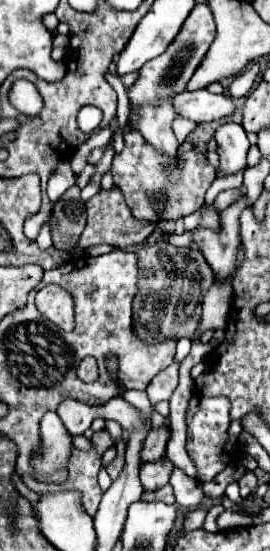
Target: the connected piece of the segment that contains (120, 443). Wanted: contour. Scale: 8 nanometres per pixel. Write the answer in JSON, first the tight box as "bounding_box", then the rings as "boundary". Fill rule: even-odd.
{"bounding_box":[106,437,126,481],"boundary":[[[122,437],[118,439],[115,447],[118,449],[117,456],[111,463],[106,466],[106,470],[113,481],[115,481],[120,476],[125,463],[124,454],[126,443]]]}

